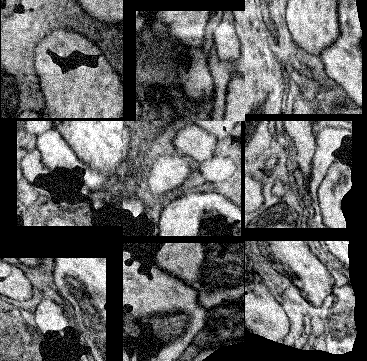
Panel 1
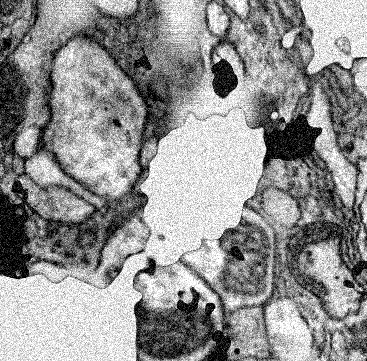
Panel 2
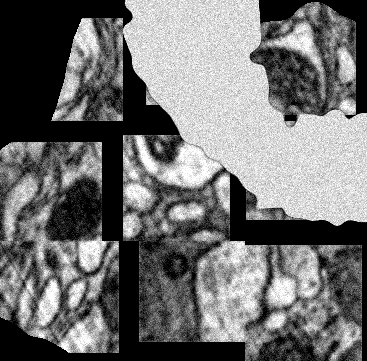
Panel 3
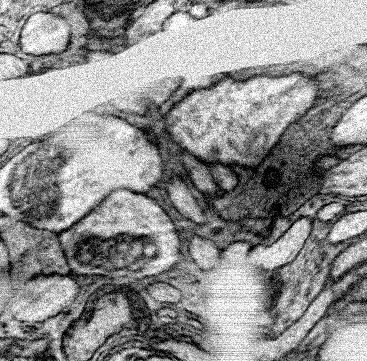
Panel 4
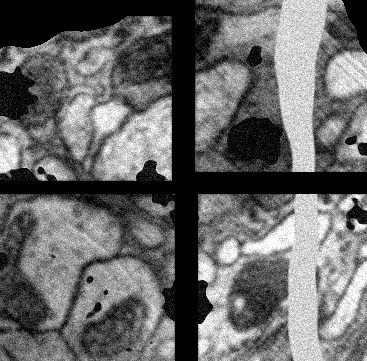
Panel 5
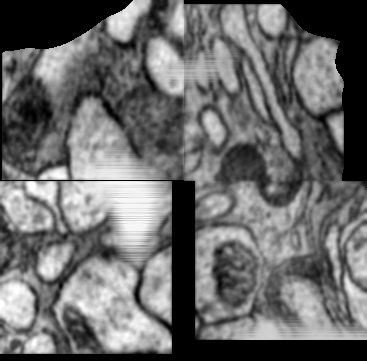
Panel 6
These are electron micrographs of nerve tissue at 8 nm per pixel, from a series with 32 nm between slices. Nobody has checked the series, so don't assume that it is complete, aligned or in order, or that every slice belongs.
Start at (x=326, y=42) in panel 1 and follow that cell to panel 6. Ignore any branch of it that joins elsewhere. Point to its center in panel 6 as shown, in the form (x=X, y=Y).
(x=322, y=78)

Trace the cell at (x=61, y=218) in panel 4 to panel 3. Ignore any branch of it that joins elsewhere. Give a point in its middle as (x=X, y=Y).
(x=275, y=90)

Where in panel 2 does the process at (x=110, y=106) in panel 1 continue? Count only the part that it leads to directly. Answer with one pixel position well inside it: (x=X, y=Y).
(x=99, y=115)

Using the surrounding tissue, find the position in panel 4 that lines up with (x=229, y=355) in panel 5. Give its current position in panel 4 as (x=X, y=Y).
(x=186, y=318)

